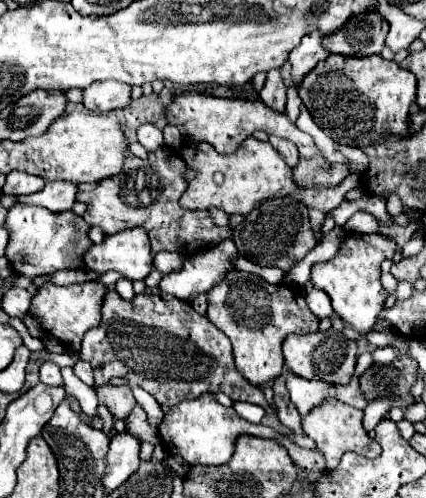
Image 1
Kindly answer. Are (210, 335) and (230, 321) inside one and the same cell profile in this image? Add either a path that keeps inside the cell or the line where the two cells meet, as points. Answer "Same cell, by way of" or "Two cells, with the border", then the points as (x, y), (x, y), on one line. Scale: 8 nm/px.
Two cells, with the border (206, 315), (231, 341), (237, 370), (253, 386), (261, 387)

